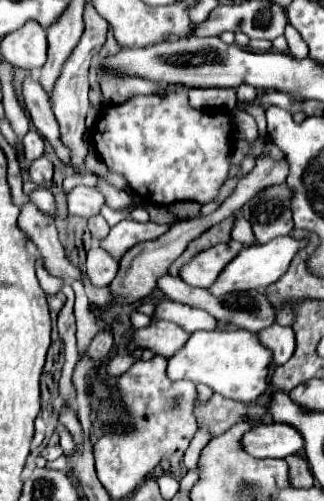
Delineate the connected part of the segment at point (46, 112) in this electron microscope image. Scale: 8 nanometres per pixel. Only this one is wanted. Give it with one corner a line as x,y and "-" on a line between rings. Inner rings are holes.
36,74
24,78
24,82
22,82
22,96
24,96
26,110
28,110
34,126
38,128
38,132
54,146
58,158
60,158
64,164
68,164
70,152
68,152
68,148
60,142
60,130
58,130
58,122
56,122
56,116
54,116
52,106
50,106
50,98
48,98
48,94
40,88
40,82
36,80

